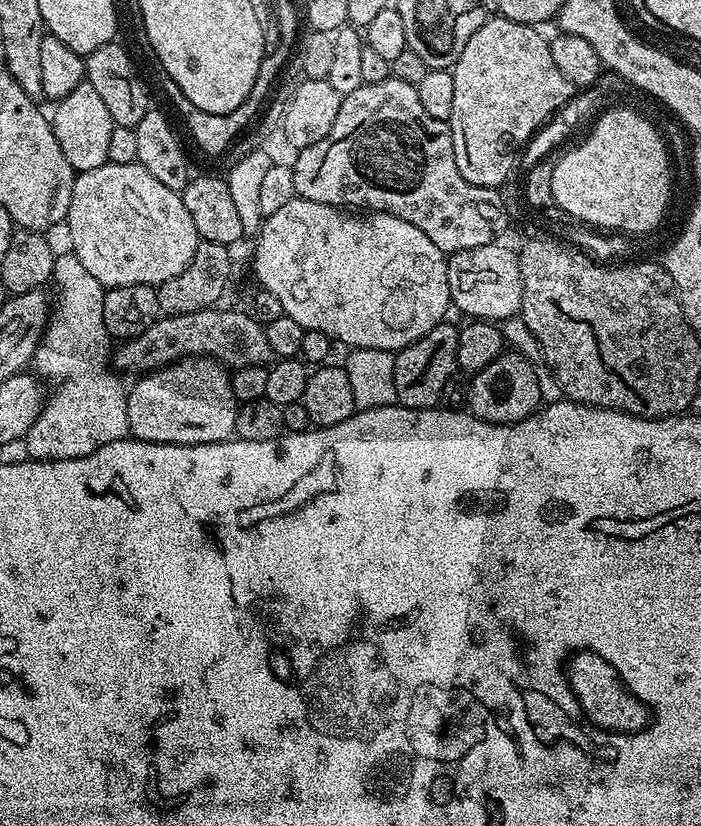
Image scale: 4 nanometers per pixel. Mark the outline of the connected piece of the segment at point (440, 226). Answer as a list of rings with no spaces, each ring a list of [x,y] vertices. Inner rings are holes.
[[[389,78],[358,86],[358,90],[341,99],[338,118],[334,118],[330,134],[326,134],[322,142],[314,142],[314,146],[299,149],[295,156],[296,164],[293,163],[291,169],[299,199],[333,206],[353,204],[356,210],[373,208],[373,213],[397,216],[410,222],[410,226],[418,226],[418,230],[446,254],[491,244],[510,224],[497,189],[474,186],[462,178],[462,170],[458,170],[458,162],[454,162],[451,123],[430,118],[418,98],[416,86],[410,82]]]

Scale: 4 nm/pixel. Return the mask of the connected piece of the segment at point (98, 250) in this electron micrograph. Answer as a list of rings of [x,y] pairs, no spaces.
[[[107,163],[79,173],[72,187],[67,228],[68,236],[72,239],[71,251],[105,289],[131,284],[158,286],[174,278],[174,274],[182,274],[182,270],[190,266],[190,258],[194,258],[194,250],[201,241],[196,233],[194,218],[190,218],[190,210],[186,210],[184,205],[183,195],[162,186],[162,182],[158,182],[150,170],[137,163]]]

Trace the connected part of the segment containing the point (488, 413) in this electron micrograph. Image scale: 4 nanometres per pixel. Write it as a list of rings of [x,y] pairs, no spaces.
[[[505,350],[495,356],[482,370],[478,370],[468,384],[467,411],[479,420],[491,424],[513,424],[525,420],[541,407],[538,378],[534,374],[534,366],[525,356],[517,352]]]

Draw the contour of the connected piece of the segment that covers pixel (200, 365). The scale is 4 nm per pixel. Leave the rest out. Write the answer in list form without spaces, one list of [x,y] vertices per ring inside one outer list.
[[[189,356],[154,372],[145,372],[136,385],[127,389],[126,418],[128,431],[135,439],[155,444],[213,444],[233,439],[236,431],[236,410],[232,377],[225,365],[207,356]]]

